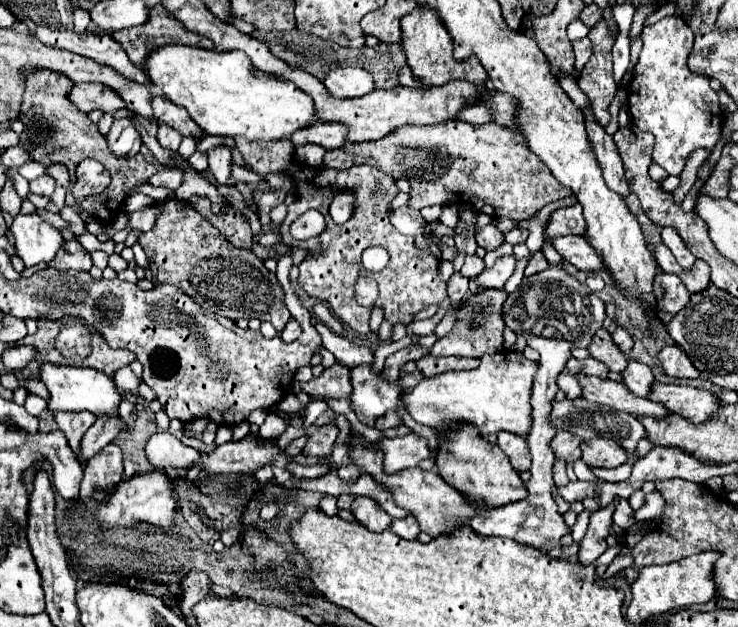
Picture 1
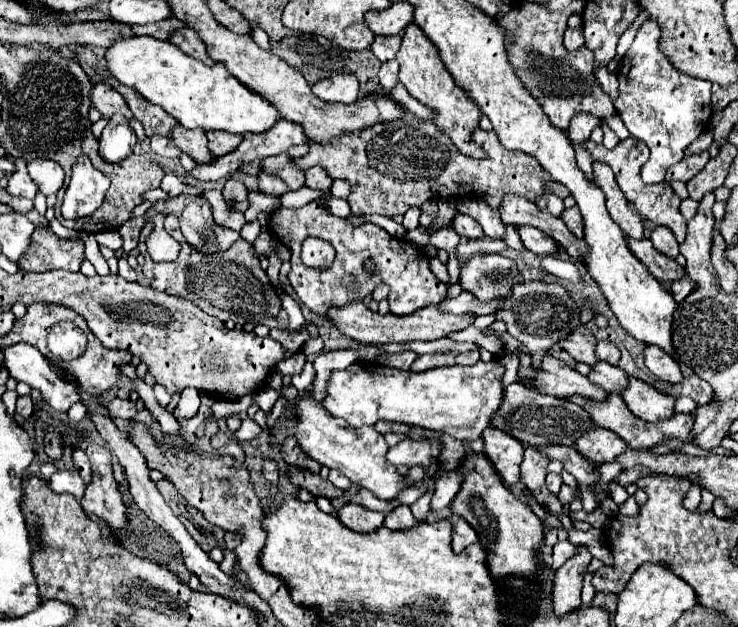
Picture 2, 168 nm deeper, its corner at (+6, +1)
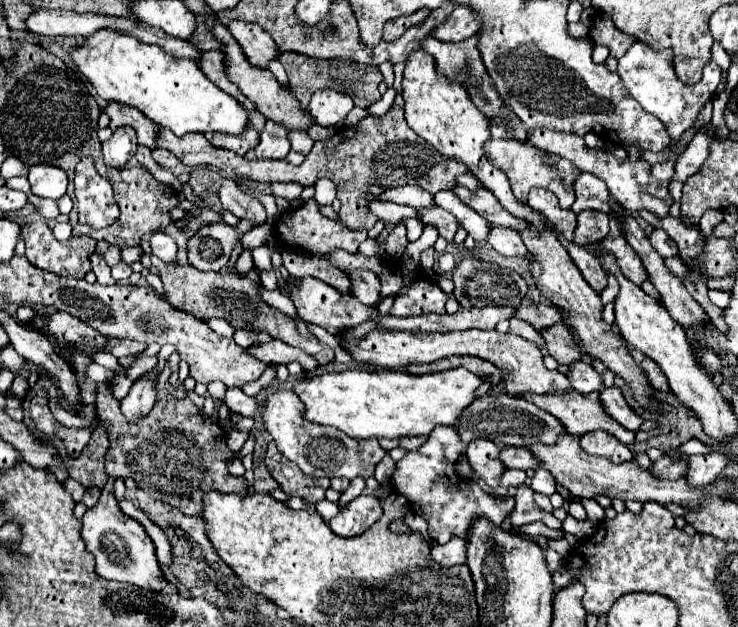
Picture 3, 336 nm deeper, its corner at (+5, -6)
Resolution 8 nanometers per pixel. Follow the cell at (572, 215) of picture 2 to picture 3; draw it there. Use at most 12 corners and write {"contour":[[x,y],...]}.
{"contour":[[581,211],[573,243],[591,249],[609,231],[609,215]]}

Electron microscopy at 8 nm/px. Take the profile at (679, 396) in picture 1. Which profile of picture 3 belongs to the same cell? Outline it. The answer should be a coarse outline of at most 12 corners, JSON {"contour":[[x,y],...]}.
{"contour":[[619,387],[601,391],[605,411],[623,427],[637,431],[643,417],[625,401]]}

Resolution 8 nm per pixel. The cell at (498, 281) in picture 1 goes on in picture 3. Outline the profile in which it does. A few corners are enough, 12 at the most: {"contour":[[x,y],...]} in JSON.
{"contour":[[475,257],[453,269],[461,307],[519,307],[527,283]]}

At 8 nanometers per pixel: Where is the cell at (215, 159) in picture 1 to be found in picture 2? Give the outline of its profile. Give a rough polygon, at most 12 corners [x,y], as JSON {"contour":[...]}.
{"contour":[[208,132],[208,148],[214,156],[232,152],[242,136]]}

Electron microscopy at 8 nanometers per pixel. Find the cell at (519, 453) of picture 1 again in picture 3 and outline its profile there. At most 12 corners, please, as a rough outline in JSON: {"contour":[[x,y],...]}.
{"contour":[[489,439],[467,447],[473,471],[493,489],[505,473],[501,451]]}

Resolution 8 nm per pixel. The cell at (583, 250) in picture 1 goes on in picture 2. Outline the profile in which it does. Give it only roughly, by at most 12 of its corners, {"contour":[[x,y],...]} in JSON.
{"contour":[[530,226],[516,228],[526,250],[546,256],[558,246],[550,236]]}

